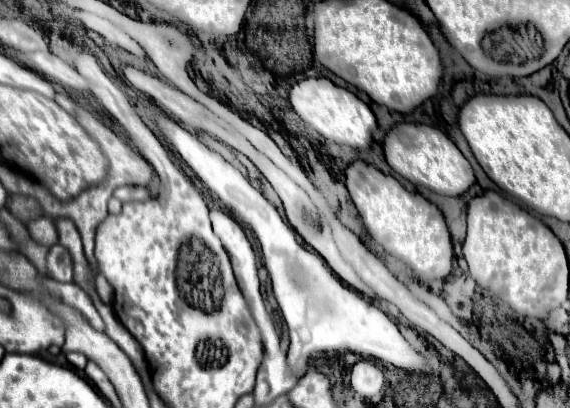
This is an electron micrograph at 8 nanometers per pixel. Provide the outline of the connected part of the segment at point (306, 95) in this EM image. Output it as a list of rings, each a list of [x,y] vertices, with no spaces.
[[[315,77],[315,79],[303,79],[295,83],[289,91],[289,101],[295,109],[295,113],[307,121],[317,133],[321,133],[325,139],[339,143],[339,145],[349,145],[353,149],[369,149],[371,147],[371,133],[377,127],[375,115],[369,109],[367,103],[363,103],[355,93],[351,93],[345,87],[335,85],[327,77]]]

